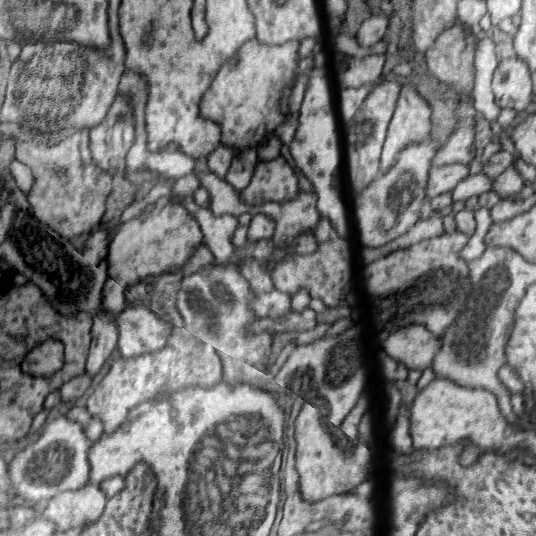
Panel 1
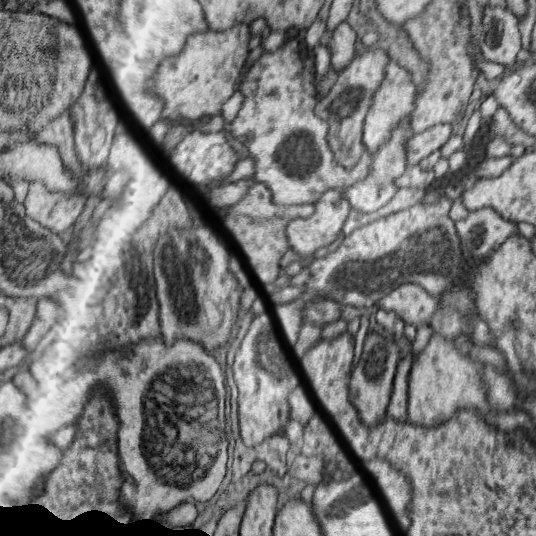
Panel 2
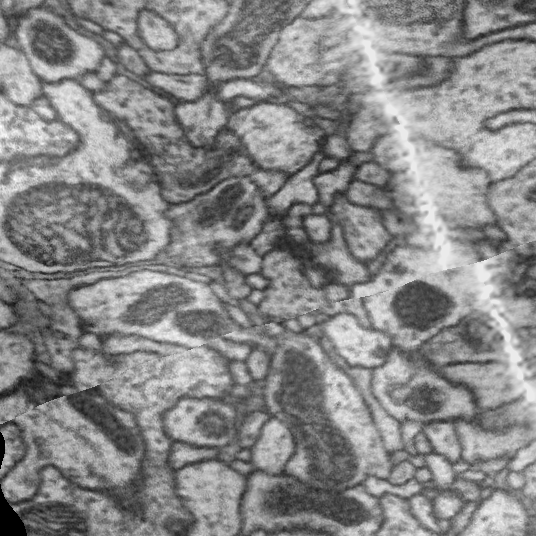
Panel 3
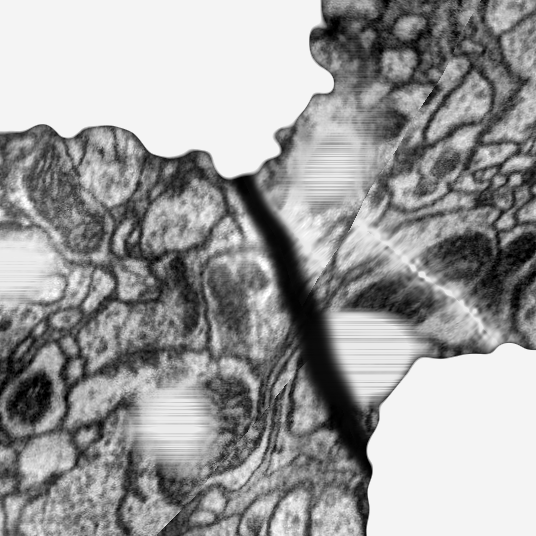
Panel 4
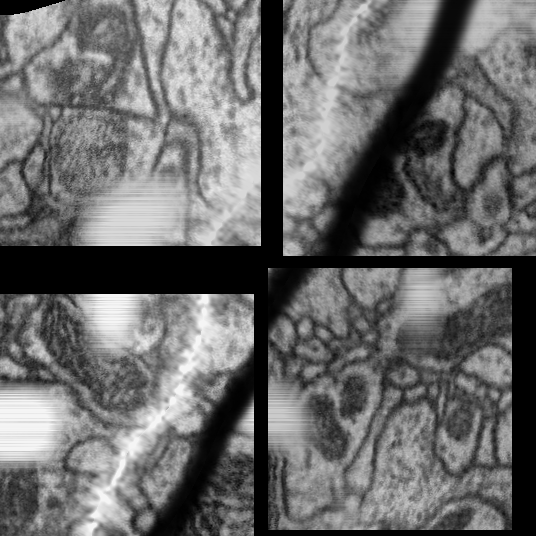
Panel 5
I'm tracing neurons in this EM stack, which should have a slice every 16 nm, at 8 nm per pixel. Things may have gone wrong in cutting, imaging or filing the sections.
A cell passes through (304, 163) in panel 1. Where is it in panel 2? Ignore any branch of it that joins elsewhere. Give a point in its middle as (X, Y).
(276, 123)

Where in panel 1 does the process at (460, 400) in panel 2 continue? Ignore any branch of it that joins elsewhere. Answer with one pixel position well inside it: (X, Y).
(443, 414)

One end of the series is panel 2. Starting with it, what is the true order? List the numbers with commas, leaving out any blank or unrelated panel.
2, 5, 4, 3, 1

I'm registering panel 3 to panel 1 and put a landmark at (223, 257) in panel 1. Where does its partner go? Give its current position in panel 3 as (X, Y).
(276, 201)

